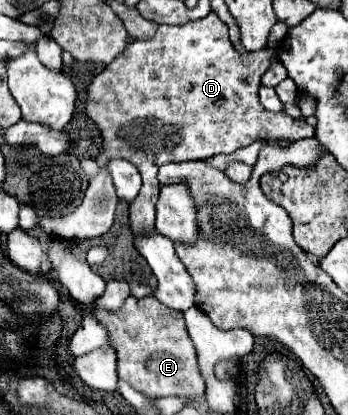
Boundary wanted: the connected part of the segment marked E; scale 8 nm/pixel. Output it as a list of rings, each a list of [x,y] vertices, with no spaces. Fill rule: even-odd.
[[[128,297],[120,309],[108,311],[94,307],[92,315],[108,331],[110,345],[118,353],[118,375],[140,393],[154,397],[196,397],[204,391],[204,379],[198,371],[196,349],[188,337],[184,315],[168,309],[154,297]]]

